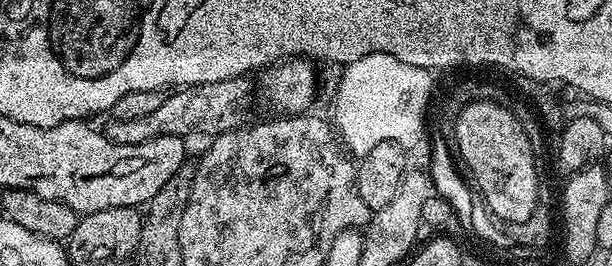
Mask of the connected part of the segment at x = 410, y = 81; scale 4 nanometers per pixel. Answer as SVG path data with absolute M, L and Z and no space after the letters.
M374 53L342 66L340 73L343 74L340 75L339 86L335 89L333 125L348 154L362 159L369 151L373 151L373 147L377 147L377 143L392 141L398 145L410 147L417 144L423 135L425 137L423 127L425 128L427 108L432 104L433 96L432 70L413 67L413 63L401 63L401 59L393 59L393 55Z

